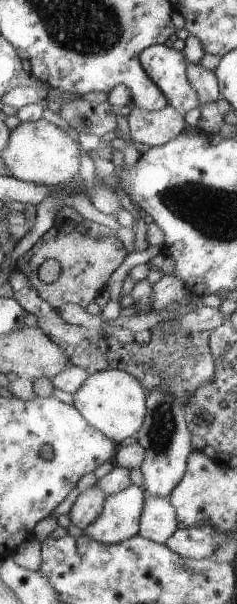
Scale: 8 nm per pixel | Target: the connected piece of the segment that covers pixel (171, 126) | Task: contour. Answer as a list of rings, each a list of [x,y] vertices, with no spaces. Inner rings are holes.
[[[171,104],[162,110],[132,109],[127,120],[132,140],[149,148],[173,141],[188,126],[183,114]]]

